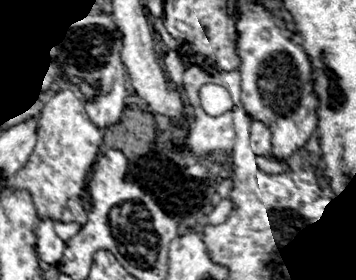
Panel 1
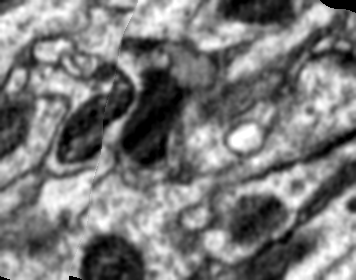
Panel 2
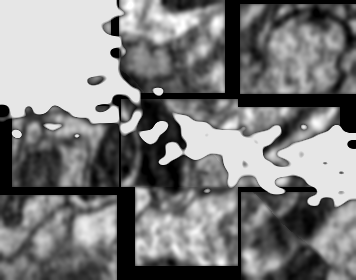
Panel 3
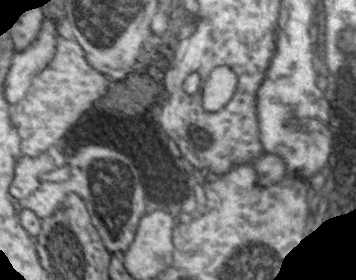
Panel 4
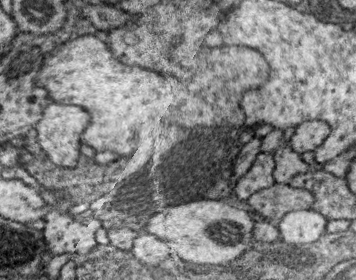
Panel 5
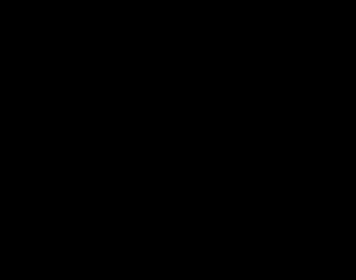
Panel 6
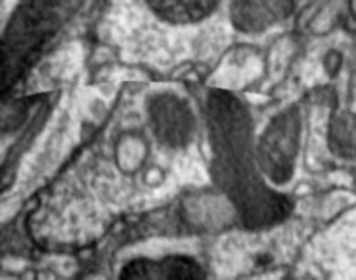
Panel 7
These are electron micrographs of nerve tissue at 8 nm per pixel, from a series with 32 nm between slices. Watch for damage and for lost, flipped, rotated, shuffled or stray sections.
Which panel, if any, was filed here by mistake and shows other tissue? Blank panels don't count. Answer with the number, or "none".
5

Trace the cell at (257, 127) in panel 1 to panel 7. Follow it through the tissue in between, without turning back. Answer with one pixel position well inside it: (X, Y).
(101, 54)

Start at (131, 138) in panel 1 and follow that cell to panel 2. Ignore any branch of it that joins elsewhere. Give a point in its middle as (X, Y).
(192, 69)

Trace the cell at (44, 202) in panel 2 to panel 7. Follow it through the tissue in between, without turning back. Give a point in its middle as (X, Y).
(239, 68)

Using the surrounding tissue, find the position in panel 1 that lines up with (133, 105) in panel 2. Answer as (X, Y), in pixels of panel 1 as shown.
(147, 203)

